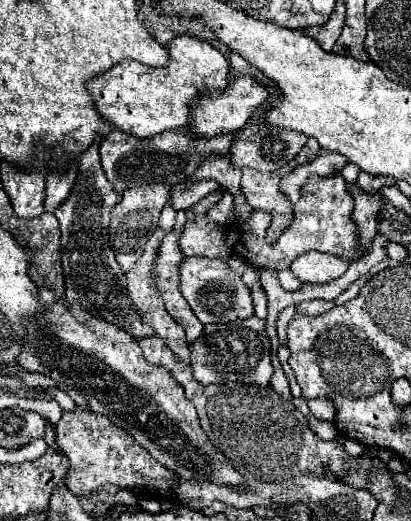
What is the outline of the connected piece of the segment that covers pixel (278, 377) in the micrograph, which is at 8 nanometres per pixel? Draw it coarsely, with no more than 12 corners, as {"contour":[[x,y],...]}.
{"contour":[[281,368],[271,378],[271,388],[279,396],[293,400],[289,382]]}

